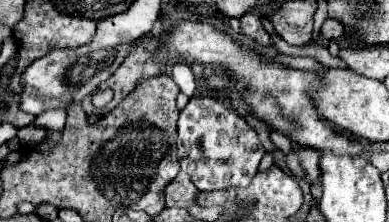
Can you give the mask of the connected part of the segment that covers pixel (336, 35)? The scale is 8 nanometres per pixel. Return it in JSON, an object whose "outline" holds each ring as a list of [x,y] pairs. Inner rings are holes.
{"outline":[[[327,18],[325,24],[323,24],[323,28],[321,28],[321,34],[323,34],[325,38],[329,38],[329,40],[339,40],[341,36],[345,36],[345,28],[343,28],[337,20]]]}

